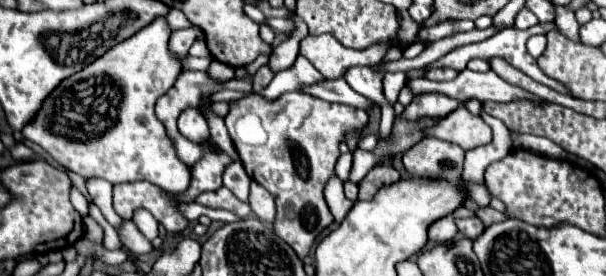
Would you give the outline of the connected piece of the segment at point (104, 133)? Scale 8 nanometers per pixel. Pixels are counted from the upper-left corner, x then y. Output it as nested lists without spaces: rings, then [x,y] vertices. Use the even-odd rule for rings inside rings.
[[[157,18],[81,72],[65,78],[21,134],[83,178],[99,176],[111,184],[147,180],[173,194],[185,192],[191,180],[189,168],[175,156],[165,126],[153,110],[157,98],[181,74],[181,60],[167,50],[169,34],[165,18]]]

